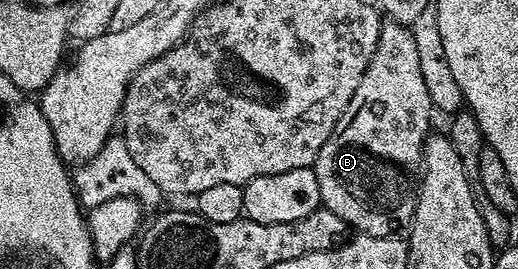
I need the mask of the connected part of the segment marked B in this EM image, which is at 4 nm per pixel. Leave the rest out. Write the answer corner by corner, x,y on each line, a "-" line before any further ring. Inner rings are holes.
381,22
378,45
366,73
314,164
323,207
338,213
361,235
407,236
416,212
418,172
432,115
434,108
422,81
414,37
403,23

